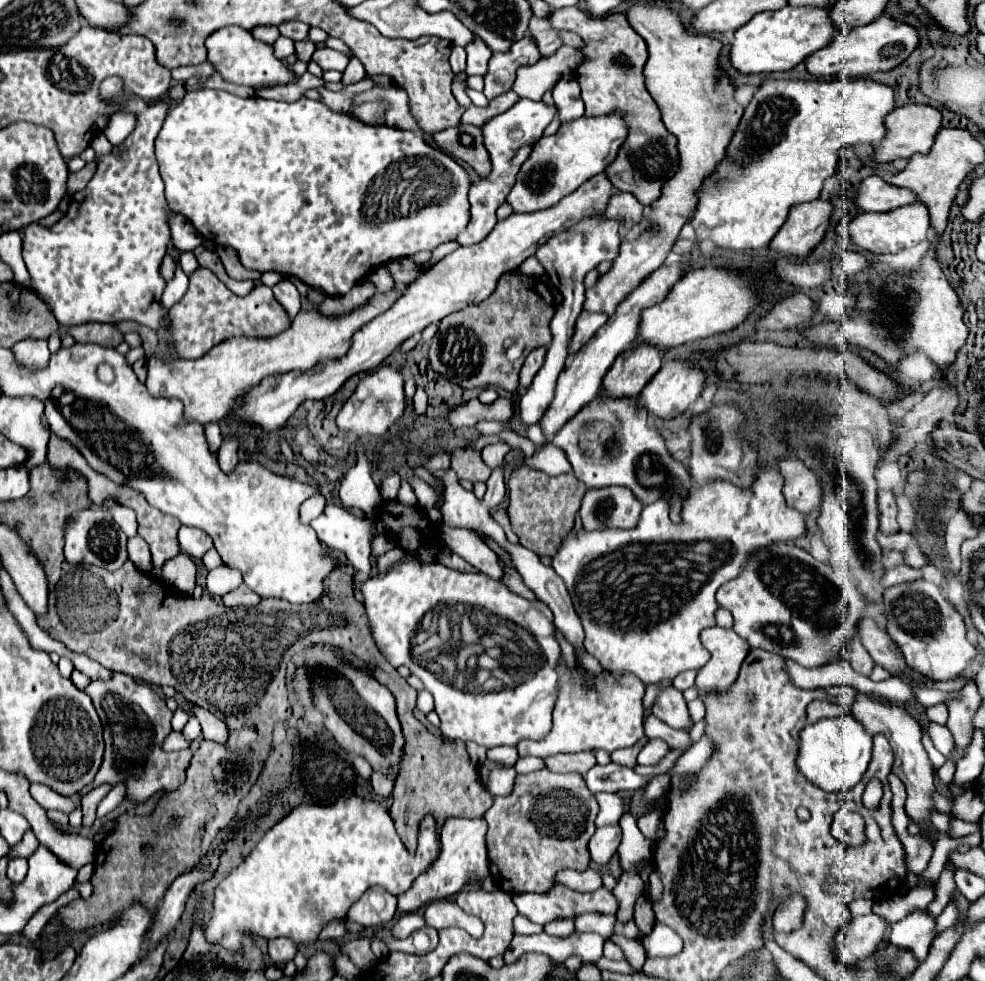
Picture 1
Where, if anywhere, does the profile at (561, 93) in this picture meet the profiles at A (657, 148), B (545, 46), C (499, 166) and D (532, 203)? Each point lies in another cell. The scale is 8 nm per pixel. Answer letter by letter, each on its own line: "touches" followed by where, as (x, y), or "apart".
A: touches (580, 93)
B: apart
C: touches (556, 109)
D: touches (572, 119)

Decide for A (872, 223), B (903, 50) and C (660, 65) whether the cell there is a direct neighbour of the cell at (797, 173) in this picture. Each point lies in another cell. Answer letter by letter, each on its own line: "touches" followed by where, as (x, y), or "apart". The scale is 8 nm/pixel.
A: apart
B: touches (844, 77)
C: touches (717, 164)

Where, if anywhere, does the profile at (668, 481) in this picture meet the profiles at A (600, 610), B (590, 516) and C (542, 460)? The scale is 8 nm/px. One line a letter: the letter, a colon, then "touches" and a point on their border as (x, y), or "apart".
A: touches (664, 498)
B: touches (620, 485)
C: touches (563, 452)

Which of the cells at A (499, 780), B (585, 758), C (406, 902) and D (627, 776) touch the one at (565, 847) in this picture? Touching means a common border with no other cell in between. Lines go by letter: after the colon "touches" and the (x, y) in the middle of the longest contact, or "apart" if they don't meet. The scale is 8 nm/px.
A: touches (511, 790)
B: touches (565, 772)
C: touches (486, 843)
D: touches (588, 787)

